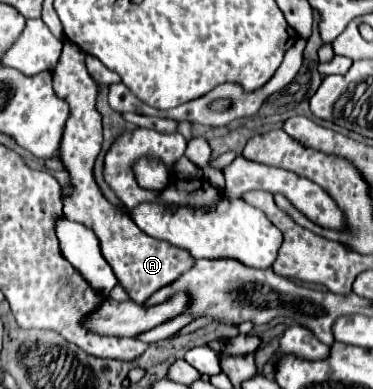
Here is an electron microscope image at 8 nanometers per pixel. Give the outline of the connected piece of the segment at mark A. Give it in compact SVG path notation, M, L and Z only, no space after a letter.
M64 40L64 50L60 56L60 64L53 70L53 89L56 95L70 104L70 118L64 126L64 138L60 144L60 158L70 172L74 192L64 202L64 216L72 222L80 222L88 226L100 240L100 250L106 262L112 266L118 282L128 292L130 300L136 304L144 304L158 288L174 282L184 272L188 272L194 264L194 258L168 242L160 242L156 238L148 238L128 214L120 212L116 206L112 206L100 192L100 188L94 182L92 166L102 146L102 118L96 110L96 98L98 98L98 84L90 78L84 64L86 54L74 46L74 42Z

